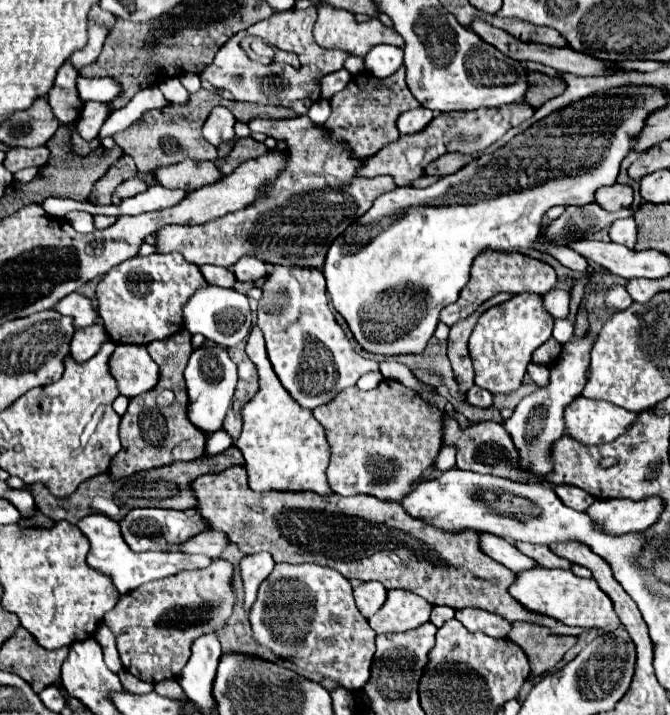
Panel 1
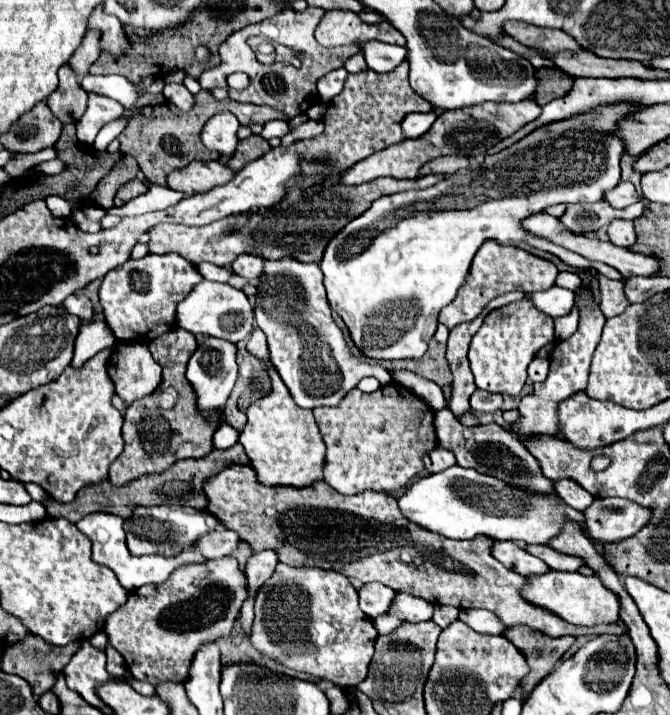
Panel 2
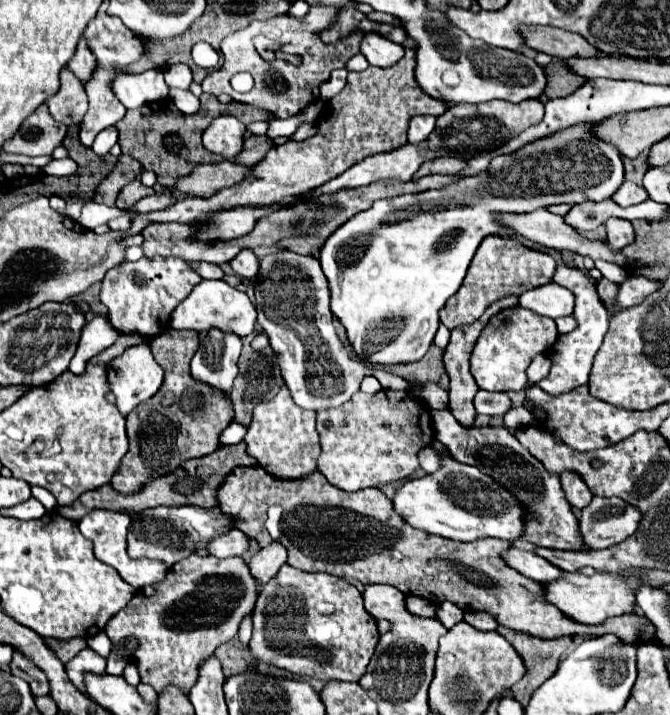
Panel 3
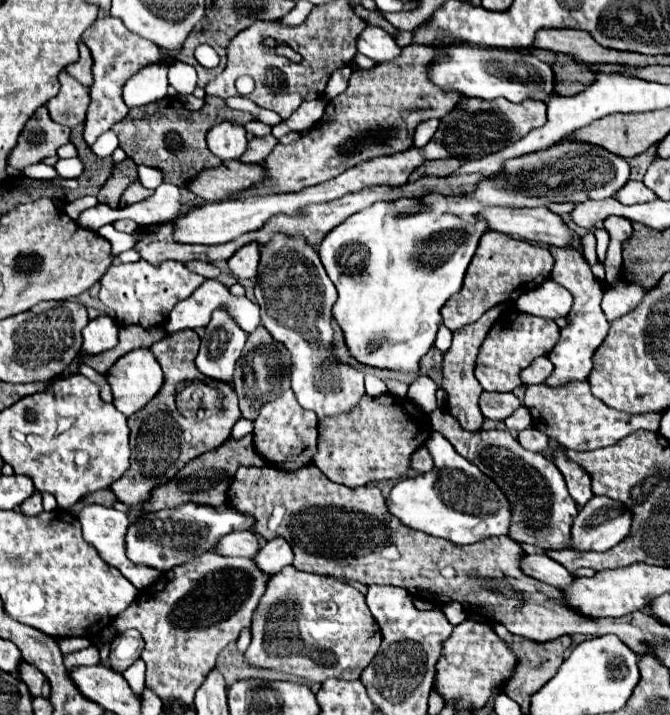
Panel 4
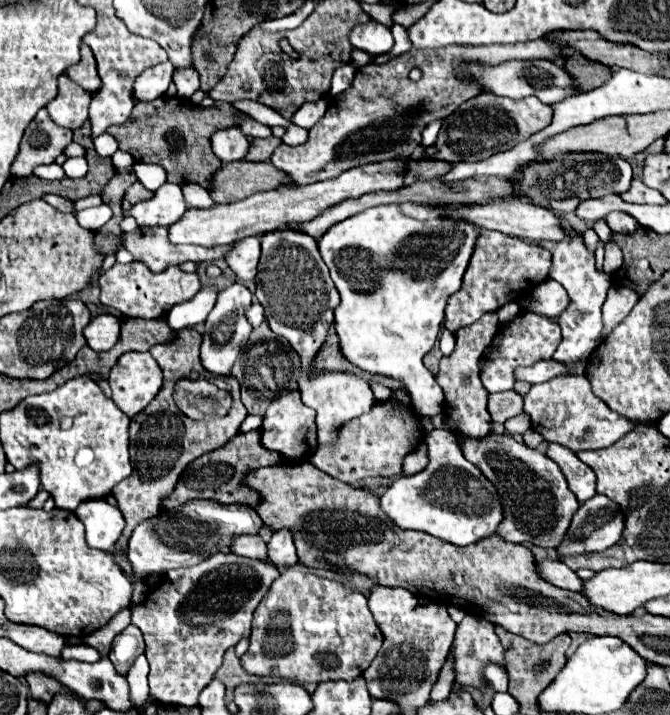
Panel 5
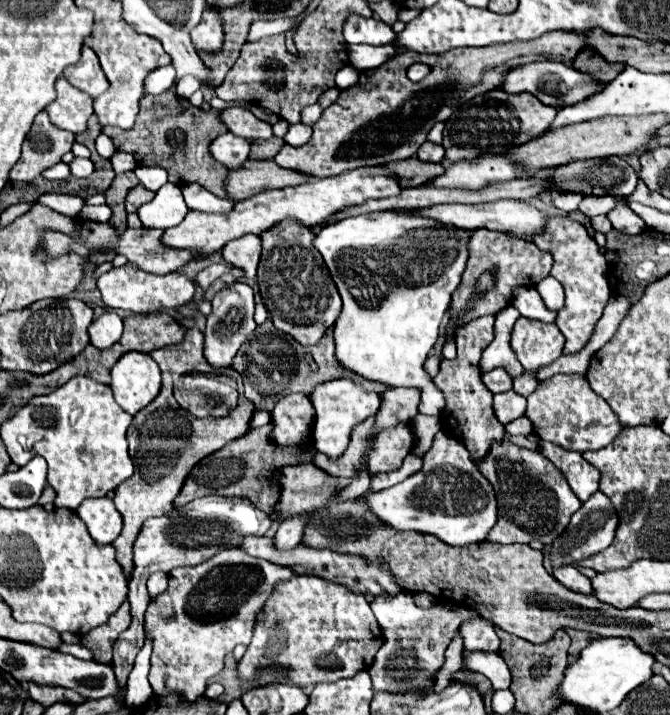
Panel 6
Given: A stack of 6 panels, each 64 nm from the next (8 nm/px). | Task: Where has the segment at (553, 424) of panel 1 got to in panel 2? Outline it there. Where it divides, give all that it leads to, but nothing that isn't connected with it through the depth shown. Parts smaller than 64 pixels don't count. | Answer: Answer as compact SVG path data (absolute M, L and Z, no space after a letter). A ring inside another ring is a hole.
M582 290L580 296L582 296L580 298L580 326L578 326L576 334L572 334L568 340L556 342L556 348L550 356L550 374L548 374L546 382L534 384L534 392L524 396L518 406L520 418L510 424L512 432L518 434L518 438L542 436L542 434L558 436L558 402L566 400L574 392L580 392L586 388L592 354L600 342L600 334L602 334L606 318L602 316L600 308L594 304L594 296L588 290Z

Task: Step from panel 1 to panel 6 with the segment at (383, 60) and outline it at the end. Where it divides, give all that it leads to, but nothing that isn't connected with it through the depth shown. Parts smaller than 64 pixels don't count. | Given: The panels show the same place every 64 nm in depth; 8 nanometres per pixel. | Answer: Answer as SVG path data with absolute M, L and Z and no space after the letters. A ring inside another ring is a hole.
M350 16L344 26L344 38L348 44L370 44L370 46L384 46L392 44L396 34L388 24L376 18L362 18Z

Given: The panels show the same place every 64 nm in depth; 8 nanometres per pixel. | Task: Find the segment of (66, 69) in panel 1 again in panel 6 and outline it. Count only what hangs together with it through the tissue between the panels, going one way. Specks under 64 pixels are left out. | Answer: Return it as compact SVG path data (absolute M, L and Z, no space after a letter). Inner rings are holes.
M64 76L56 80L58 96L46 106L50 120L64 130L80 134L86 130L86 122L92 116L92 98L86 92L74 88Z

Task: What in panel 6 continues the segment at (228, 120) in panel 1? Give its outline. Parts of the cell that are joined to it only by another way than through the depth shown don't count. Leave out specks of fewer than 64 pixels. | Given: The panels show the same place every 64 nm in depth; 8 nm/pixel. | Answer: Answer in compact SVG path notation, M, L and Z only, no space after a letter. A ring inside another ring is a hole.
M226 132L226 134L220 134L212 146L212 156L222 162L226 168L234 170L234 168L240 168L242 162L248 160L248 154L250 154L250 142L242 136L236 136L232 132Z

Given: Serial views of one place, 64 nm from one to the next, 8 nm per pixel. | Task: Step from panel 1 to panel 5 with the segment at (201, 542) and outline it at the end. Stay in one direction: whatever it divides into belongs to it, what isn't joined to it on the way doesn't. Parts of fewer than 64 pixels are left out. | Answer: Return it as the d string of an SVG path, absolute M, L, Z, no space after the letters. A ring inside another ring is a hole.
M240 534L240 536L232 538L230 552L236 554L236 556L244 556L244 558L264 560L264 556L266 556L266 542L260 536L256 536L256 534Z

